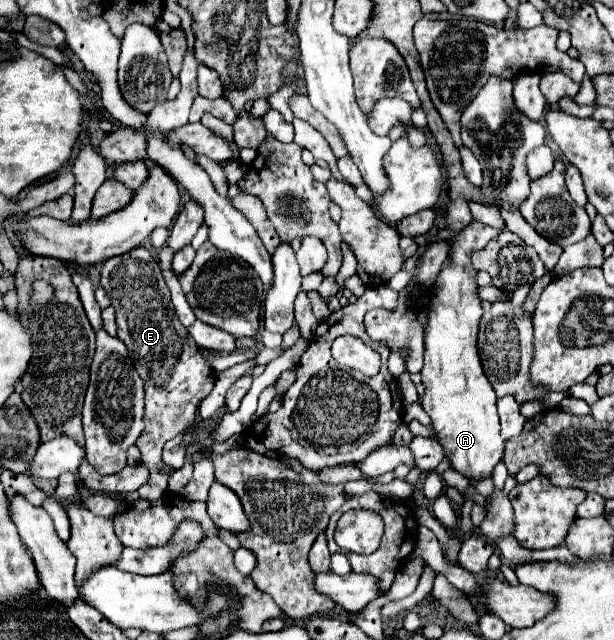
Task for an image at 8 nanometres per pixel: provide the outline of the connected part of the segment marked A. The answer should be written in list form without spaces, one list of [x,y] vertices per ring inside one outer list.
[[[471,222],[459,232],[453,240],[453,266],[443,268],[433,284],[437,286],[437,294],[433,296],[425,328],[425,366],[421,370],[425,394],[421,398],[421,406],[431,416],[437,442],[443,446],[443,454],[449,458],[451,468],[471,482],[491,478],[493,468],[501,462],[505,452],[495,406],[495,390],[483,372],[477,352],[477,330],[483,310],[473,278],[477,272],[469,266],[471,252],[481,250],[499,232],[499,228],[477,226],[477,222]]]

